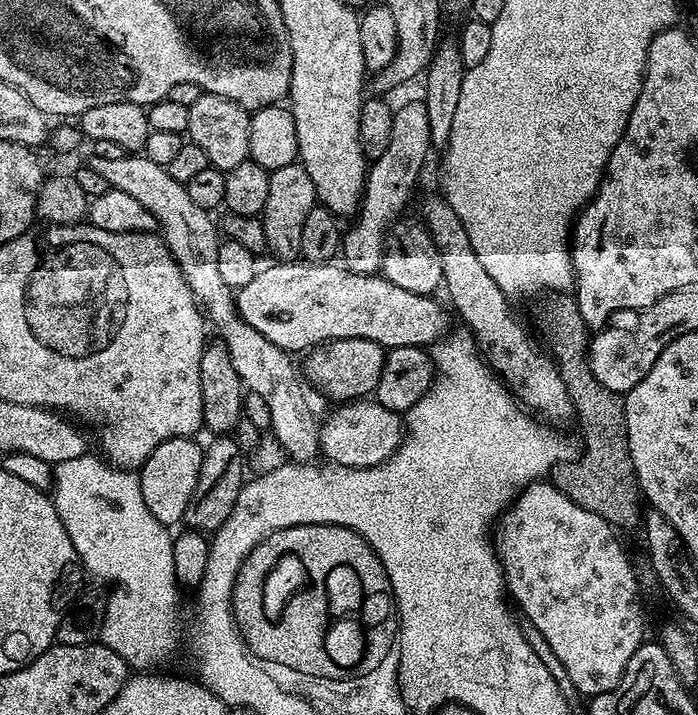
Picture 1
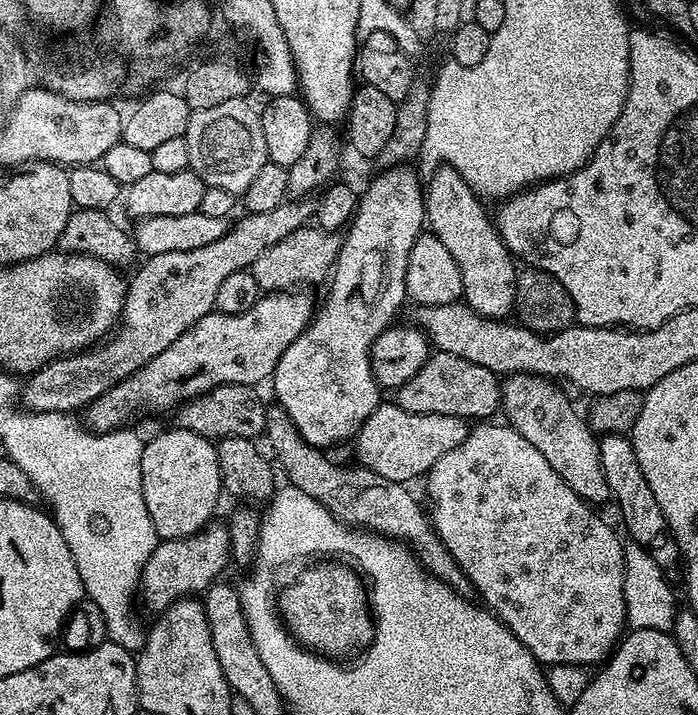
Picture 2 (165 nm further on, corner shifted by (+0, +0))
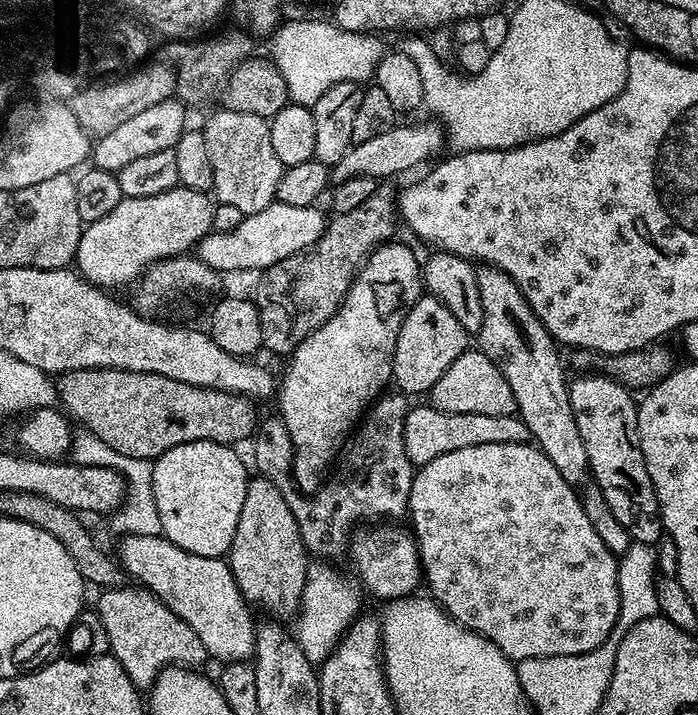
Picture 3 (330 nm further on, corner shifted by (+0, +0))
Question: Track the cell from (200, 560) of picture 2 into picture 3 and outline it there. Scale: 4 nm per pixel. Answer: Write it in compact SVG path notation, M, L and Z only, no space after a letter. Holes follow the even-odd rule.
M143 586L109 587L101 591L94 604L94 611L100 616L102 626L106 629L108 651L122 662L122 670L138 690L151 689L164 668L173 666L200 666L209 659L208 651L202 646L202 638L170 610L153 593Z

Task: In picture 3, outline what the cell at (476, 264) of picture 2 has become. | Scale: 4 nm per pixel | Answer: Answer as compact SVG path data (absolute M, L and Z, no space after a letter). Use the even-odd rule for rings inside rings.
M480 266L476 268L476 278L478 294L482 294L479 351L484 352L486 358L502 370L506 382L510 382L510 390L514 390L516 399L516 412L528 427L529 437L535 446L544 452L566 482L573 486L583 485L590 476L586 445L582 443L582 434L578 434L574 410L570 410L570 380L564 377L561 349L508 274L491 266Z

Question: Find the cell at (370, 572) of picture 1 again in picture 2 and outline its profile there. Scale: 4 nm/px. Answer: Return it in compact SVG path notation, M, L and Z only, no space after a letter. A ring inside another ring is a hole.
M326 562L326 570L313 570L311 566L297 577L298 587L284 596L285 615L295 628L296 635L305 643L312 644L320 651L338 652L356 640L358 646L366 644L371 636L367 612L360 592L360 586L354 582L354 574L350 574L350 566L344 562Z

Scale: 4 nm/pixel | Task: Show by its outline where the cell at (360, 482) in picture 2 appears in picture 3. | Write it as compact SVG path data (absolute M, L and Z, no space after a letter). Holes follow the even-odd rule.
M368 526L365 532L353 531L347 545L347 555L352 555L352 564L364 583L363 591L377 596L383 602L403 600L415 593L422 584L422 569L419 546L416 537L406 527L380 528L384 526Z

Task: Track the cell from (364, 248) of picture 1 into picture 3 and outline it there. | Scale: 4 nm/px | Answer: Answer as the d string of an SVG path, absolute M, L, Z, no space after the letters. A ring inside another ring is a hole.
M382 243L371 252L353 278L350 290L340 303L338 311L321 328L314 330L314 334L305 338L287 357L288 369L284 372L284 381L281 384L279 381L278 384L278 416L283 420L292 443L291 477L296 487L304 494L315 494L323 485L350 433L361 423L362 417L392 380L394 350L398 334L402 330L402 322L422 295L421 261L416 261L415 254L406 245L396 243Z

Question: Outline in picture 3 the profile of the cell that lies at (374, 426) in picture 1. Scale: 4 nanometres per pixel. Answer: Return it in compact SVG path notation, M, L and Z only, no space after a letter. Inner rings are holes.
M431 406L413 407L404 419L404 445L409 462L421 466L433 462L442 454L464 450L482 443L529 443L528 427L519 415L502 414L450 414Z

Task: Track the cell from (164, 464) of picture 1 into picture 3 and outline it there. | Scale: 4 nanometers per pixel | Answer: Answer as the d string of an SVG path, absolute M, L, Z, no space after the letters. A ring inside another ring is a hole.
M199 440L174 446L156 457L152 465L152 489L165 540L174 542L174 546L182 550L190 550L190 554L227 557L238 530L238 514L242 514L242 502L246 502L246 486L250 479L243 458L236 451L230 444Z

